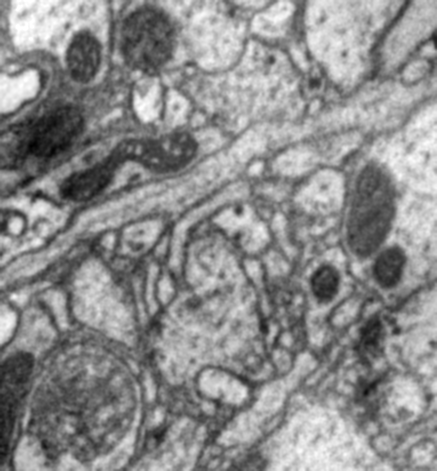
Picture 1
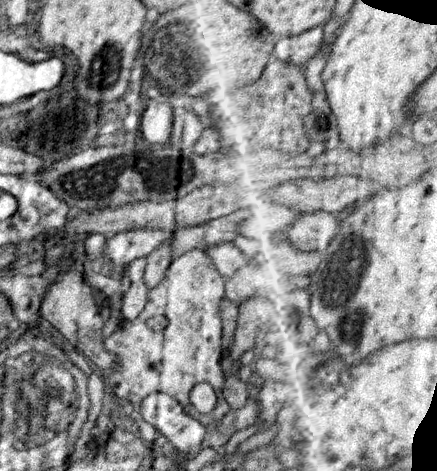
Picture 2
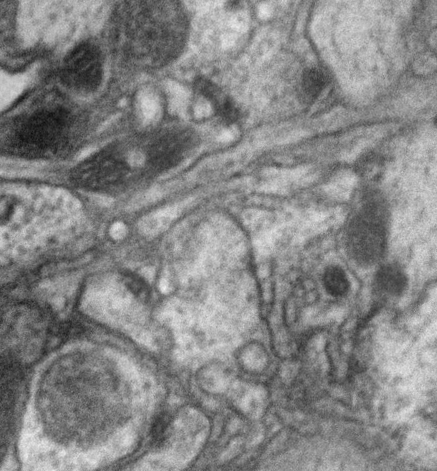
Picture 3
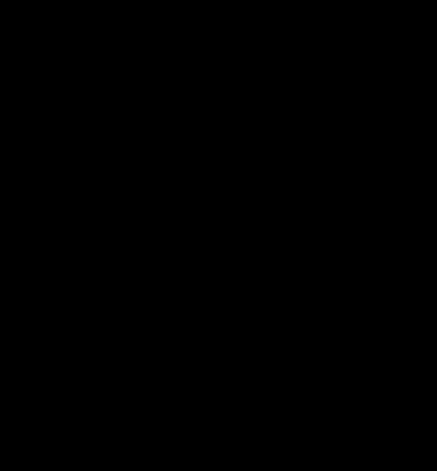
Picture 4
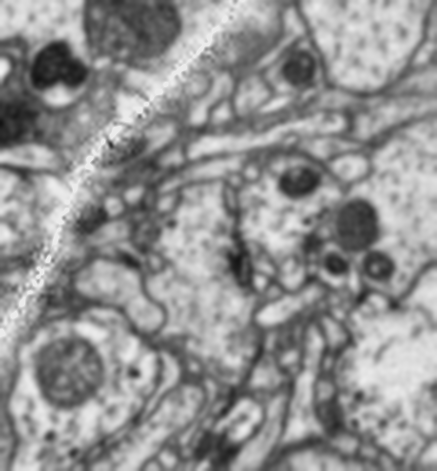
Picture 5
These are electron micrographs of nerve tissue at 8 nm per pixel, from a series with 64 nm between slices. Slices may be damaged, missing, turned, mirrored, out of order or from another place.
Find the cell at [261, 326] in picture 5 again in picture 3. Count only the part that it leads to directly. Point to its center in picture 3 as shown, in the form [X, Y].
[329, 317]

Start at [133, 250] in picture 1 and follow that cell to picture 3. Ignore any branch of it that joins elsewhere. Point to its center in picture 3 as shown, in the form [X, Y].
[269, 180]

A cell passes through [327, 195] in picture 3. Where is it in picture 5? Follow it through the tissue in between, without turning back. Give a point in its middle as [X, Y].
[350, 167]

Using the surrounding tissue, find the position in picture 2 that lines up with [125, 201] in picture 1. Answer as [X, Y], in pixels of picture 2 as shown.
[119, 210]

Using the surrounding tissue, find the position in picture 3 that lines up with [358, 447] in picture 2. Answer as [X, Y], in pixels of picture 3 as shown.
[425, 386]

